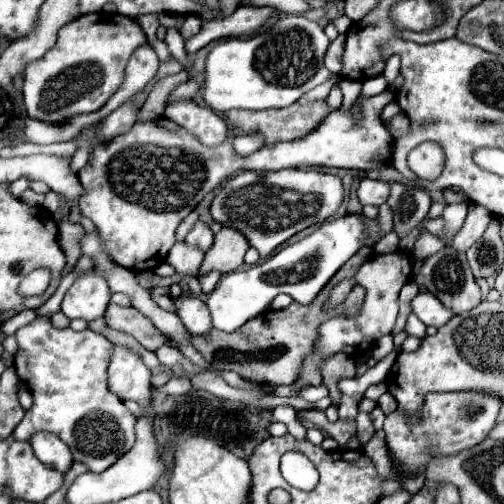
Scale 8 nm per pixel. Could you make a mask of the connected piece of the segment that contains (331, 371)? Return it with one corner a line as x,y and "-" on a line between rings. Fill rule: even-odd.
341,352
339,356
323,362
323,380
325,386
329,388
329,397
335,406
339,406
339,396
341,396
341,390
337,386
339,380
353,378
353,376
355,376
355,360
343,356

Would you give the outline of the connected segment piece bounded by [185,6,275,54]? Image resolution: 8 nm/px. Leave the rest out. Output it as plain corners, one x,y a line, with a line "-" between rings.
239,6
233,14
229,14
225,18
203,22
201,30
195,36
185,40
185,52
195,54
197,50
207,46
209,42
221,40
221,38
253,36
265,24
265,20
269,20
273,10
275,8
269,8
269,6
263,6
263,8

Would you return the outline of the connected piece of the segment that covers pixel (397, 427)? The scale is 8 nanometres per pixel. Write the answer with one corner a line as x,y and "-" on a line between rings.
443,392
443,394
429,394
425,396
425,408
423,408
423,420
417,426
409,426
405,416
395,410
385,418
385,438
387,446
397,460
397,464
407,470
425,470
427,462
437,454
455,454
461,450
467,450
479,442
483,442
489,434
489,430
495,426
497,414
499,414
499,400
495,396
487,394
475,394
475,392

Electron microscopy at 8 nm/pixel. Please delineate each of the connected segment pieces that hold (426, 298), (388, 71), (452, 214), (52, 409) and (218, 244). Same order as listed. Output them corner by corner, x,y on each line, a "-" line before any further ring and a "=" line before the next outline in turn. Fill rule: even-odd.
419,292
413,300
411,300
411,310
413,314
425,324
425,326
443,326
447,320
451,320
451,312
447,308
443,308
443,304
439,304
439,300
435,300
435,296
431,296
429,292
=
397,54
391,56
385,63
383,75
389,84
392,84
400,72
401,60
=
467,202
447,204
447,206
445,206
443,218
445,218
445,222
447,222
447,228
445,228
445,234
441,236
445,242
451,242
451,240
453,240
453,234
463,226
465,216
467,216
467,208
469,208
=
35,318
31,324
19,328
17,342
19,342
19,350
15,354
15,370
17,376
27,384
33,396
33,406
25,412
25,418
15,428
13,436
17,440
29,440
31,426
37,426
37,430
53,432
69,446
73,460
83,462
91,472
103,472
111,464
115,464
121,456
125,456
135,444
137,420
125,408
123,400
119,400
109,390
103,390
103,386
107,386
107,366
113,356
111,342
91,330
83,330
83,332
73,332
71,328
55,330
49,318
=
221,228
215,234
215,244
211,246
211,252
205,254
199,276
205,276
213,270
217,270
221,274
237,270
243,264
243,256
245,256
247,248
249,248
249,244
247,244
247,240
243,240
243,236
239,236
239,232

